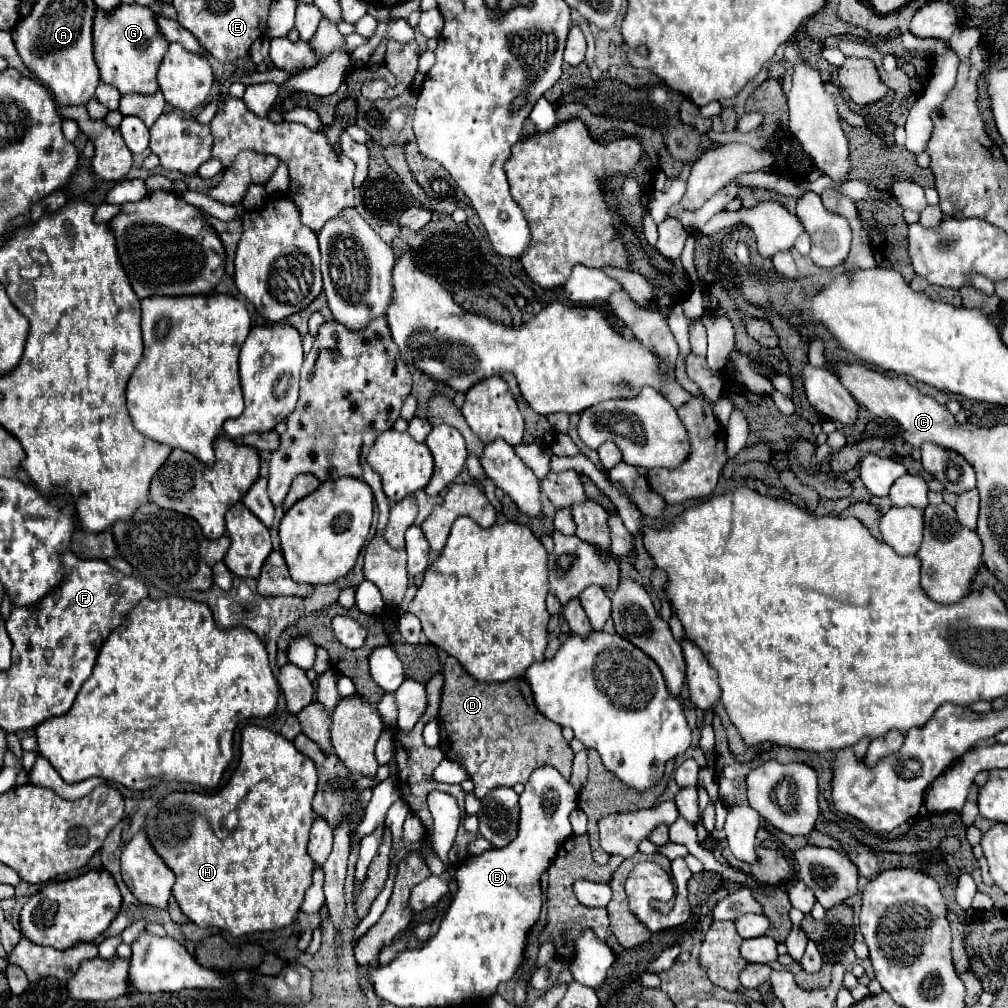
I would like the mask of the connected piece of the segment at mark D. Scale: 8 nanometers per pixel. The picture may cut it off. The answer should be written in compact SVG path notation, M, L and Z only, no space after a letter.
M448 657L444 665L444 689L440 705L440 749L446 759L462 765L474 783L474 795L482 799L494 787L528 783L532 769L552 765L570 779L574 753L562 737L562 727L546 719L534 705L532 689L524 679L506 683L478 683L462 665Z

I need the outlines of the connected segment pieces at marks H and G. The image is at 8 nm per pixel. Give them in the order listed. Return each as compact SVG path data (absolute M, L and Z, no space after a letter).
M246 725L241 732L240 745L240 763L236 767L236 773L232 775L232 779L228 781L228 785L224 789L220 789L214 795L202 795L202 793L180 793L174 791L170 793L160 805L158 809L154 809L148 817L146 817L146 833L150 843L154 845L156 853L168 863L168 867L172 867L174 875L176 875L176 883L174 883L174 899L180 905L182 913L194 921L198 927L220 927L224 931L228 931L232 937L240 937L246 933L256 933L256 931L276 931L282 929L286 925L290 925L304 901L304 893L308 889L308 885L312 883L312 871L314 871L314 863L312 857L308 853L308 833L310 833L310 825L316 817L316 813L312 811L312 797L316 793L316 765L312 759L304 757L292 741L284 739L278 733L272 733L271 730L254 726Z
M120 3L110 13L104 13L96 7L94 25L94 59L100 69L100 79L124 93L142 93L152 95L158 91L156 73L168 51L168 41L160 33L156 23L156 13L150 7L132 3Z

